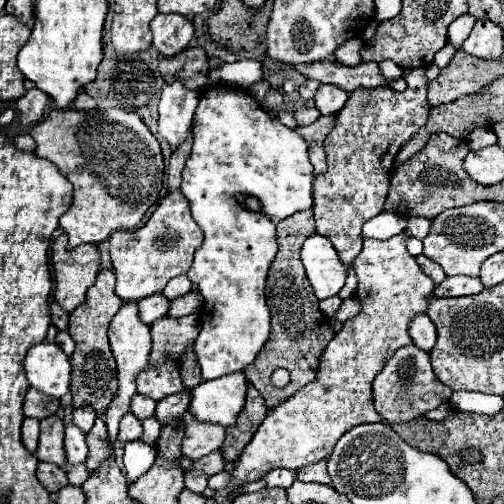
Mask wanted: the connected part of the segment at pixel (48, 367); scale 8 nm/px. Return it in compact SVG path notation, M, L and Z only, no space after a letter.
M42 340L26 354L26 378L32 388L62 398L70 390L70 358L54 342Z

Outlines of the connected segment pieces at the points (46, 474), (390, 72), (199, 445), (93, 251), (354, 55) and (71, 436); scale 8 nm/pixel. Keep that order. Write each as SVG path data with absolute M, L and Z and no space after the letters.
M40 462L38 464L38 480L40 484L48 490L48 492L58 492L60 488L64 488L68 484L68 478L66 478L66 472L64 468L56 466L56 464L48 464L48 462Z
M384 60L384 62L380 62L378 66L380 66L380 74L382 74L382 78L384 78L384 86L390 86L392 80L402 78L402 72L404 72L404 70L402 70L400 66L396 66L394 62Z
M188 412L182 416L186 426L186 436L182 440L182 454L190 460L198 460L206 454L219 450L225 440L225 429L212 422L200 422Z
M60 234L52 242L52 264L56 282L54 298L66 312L72 312L86 300L86 290L100 272L100 252L96 244L84 244L74 250L68 250L66 246L66 234Z
M350 38L346 44L342 44L334 54L336 54L336 60L346 64L346 66L356 66L360 60L358 56L358 50L362 46L362 40L360 38Z
M68 420L66 424L66 438L64 438L64 450L66 450L66 466L82 464L88 456L86 436Z

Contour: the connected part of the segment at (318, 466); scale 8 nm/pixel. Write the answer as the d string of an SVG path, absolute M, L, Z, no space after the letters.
M320 460L312 466L304 466L298 470L298 480L302 482L320 482L320 484L332 484L328 472L326 472L326 460Z

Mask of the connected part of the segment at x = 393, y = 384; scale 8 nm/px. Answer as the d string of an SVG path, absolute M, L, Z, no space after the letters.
M408 344L396 350L394 356L384 364L382 372L374 378L374 406L376 406L376 412L388 424L420 418L424 416L426 410L432 410L448 402L450 396L452 396L452 390L446 384L442 384L432 372L430 354L420 350L414 344Z

